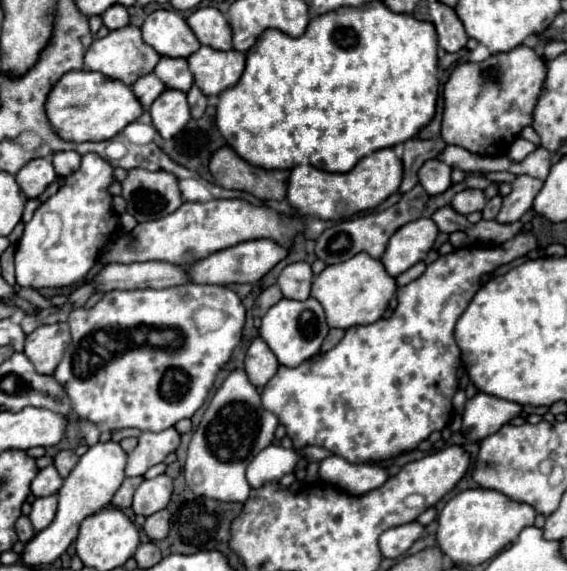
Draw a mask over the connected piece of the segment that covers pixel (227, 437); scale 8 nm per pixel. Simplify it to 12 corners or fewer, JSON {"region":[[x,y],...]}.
{"region":[[234,370],[192,434],[188,488],[246,502],[278,418]]}

